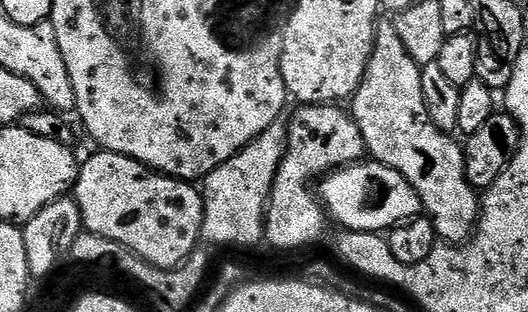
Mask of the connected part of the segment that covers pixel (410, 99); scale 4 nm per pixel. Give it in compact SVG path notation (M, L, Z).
M387 19L377 23L372 57L350 101L352 117L358 130L362 130L367 155L375 163L398 170L414 186L437 237L450 244L463 244L479 221L481 197L466 178L463 147L430 122L426 98L422 98L421 65L410 58L402 38L398 38L395 23Z

